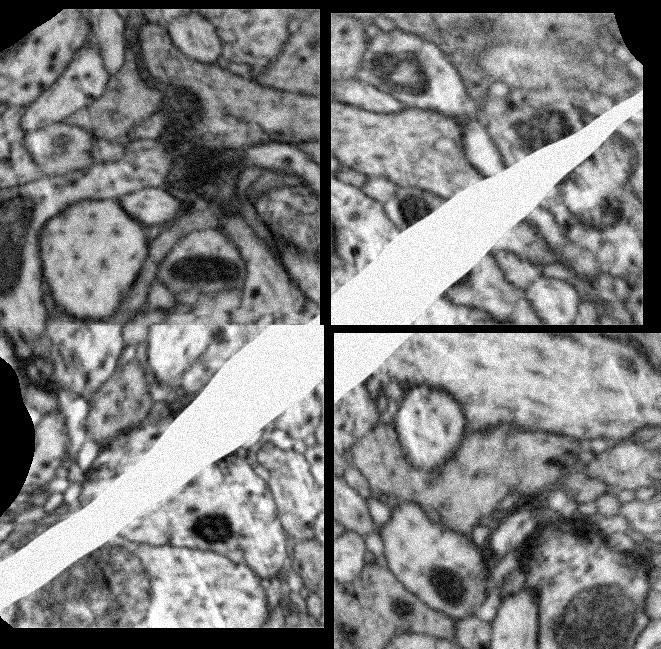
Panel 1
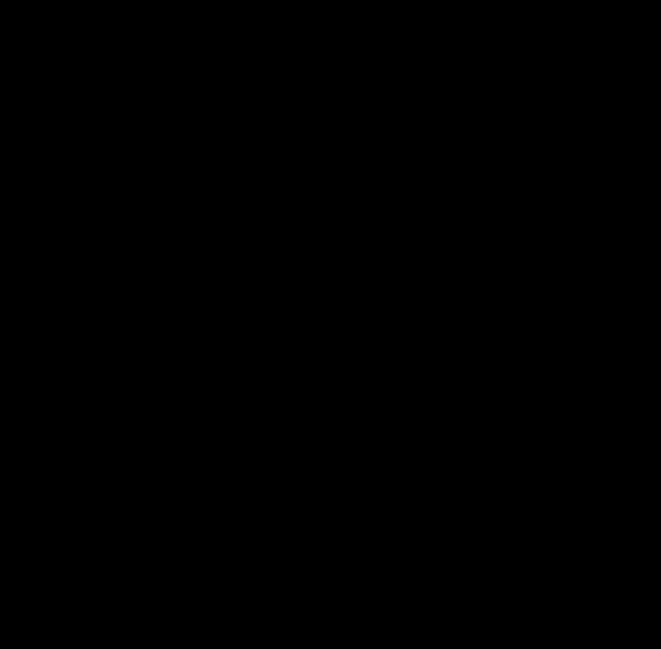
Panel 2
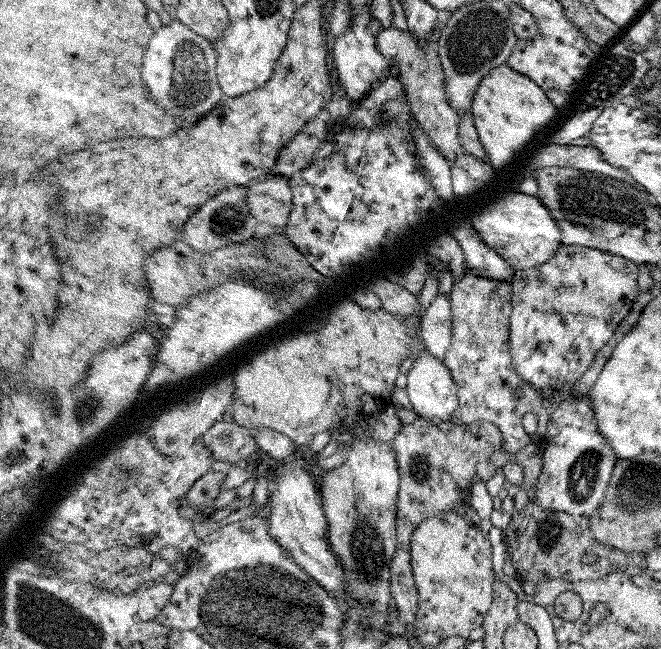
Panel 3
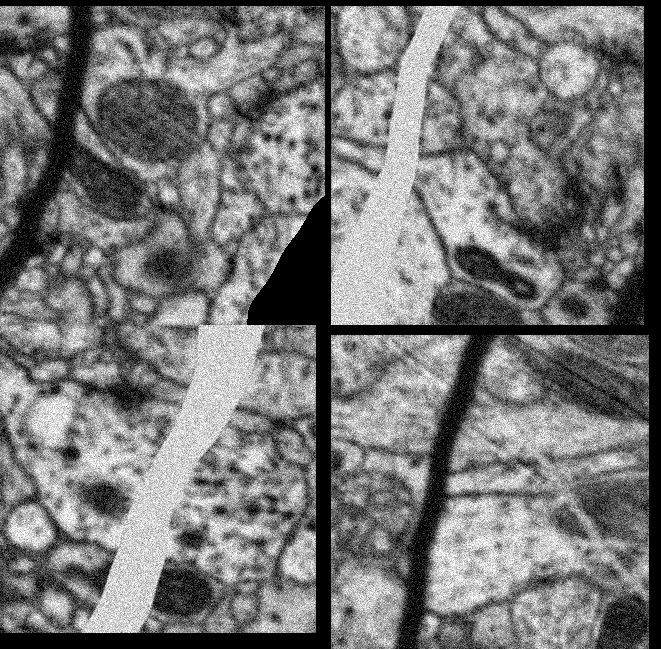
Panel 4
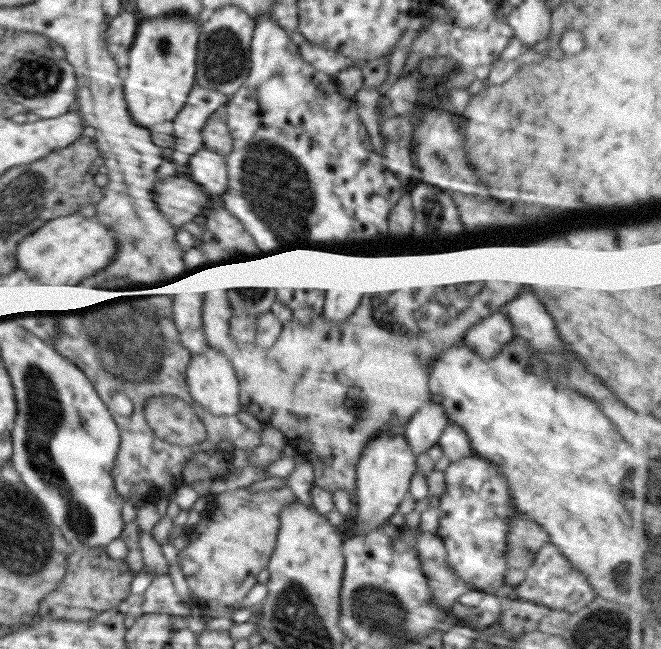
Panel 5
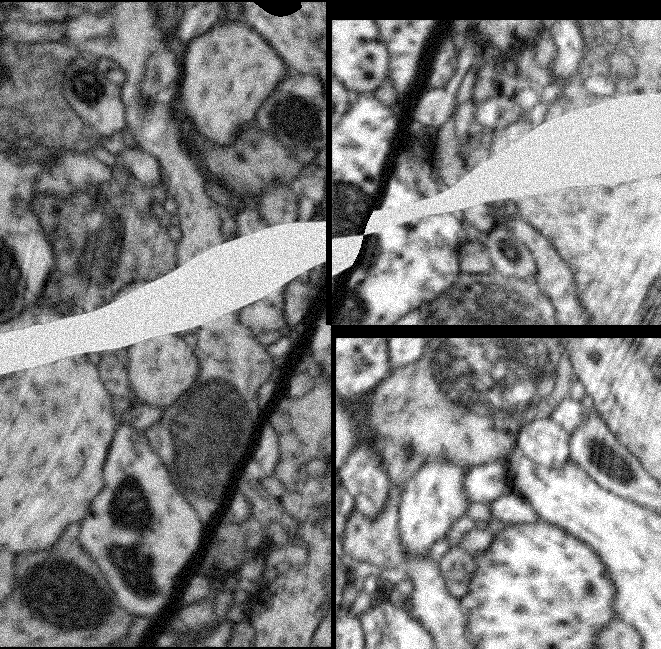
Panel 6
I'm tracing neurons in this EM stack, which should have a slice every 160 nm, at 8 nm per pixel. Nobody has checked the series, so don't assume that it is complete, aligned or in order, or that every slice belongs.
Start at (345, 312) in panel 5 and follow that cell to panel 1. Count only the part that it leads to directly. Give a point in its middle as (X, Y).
(428, 425)

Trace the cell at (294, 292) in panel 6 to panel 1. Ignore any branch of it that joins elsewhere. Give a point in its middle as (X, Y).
(154, 207)

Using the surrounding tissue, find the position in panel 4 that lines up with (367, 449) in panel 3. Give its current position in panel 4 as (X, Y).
(22, 67)

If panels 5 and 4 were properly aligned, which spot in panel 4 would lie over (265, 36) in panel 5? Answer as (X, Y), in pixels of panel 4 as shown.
(7, 381)

